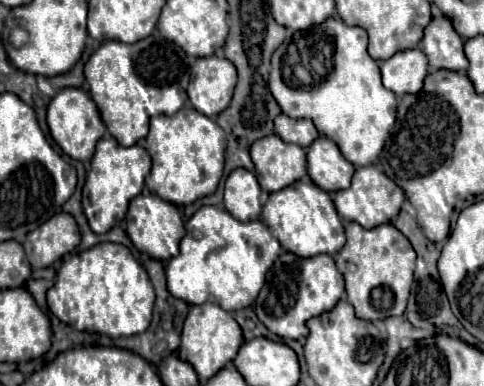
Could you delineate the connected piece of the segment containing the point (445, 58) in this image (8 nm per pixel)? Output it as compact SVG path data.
M444 16L432 18L430 24L424 28L422 50L428 58L428 66L432 72L440 68L464 72L468 64L462 46L462 38L454 32L450 20L446 20Z

